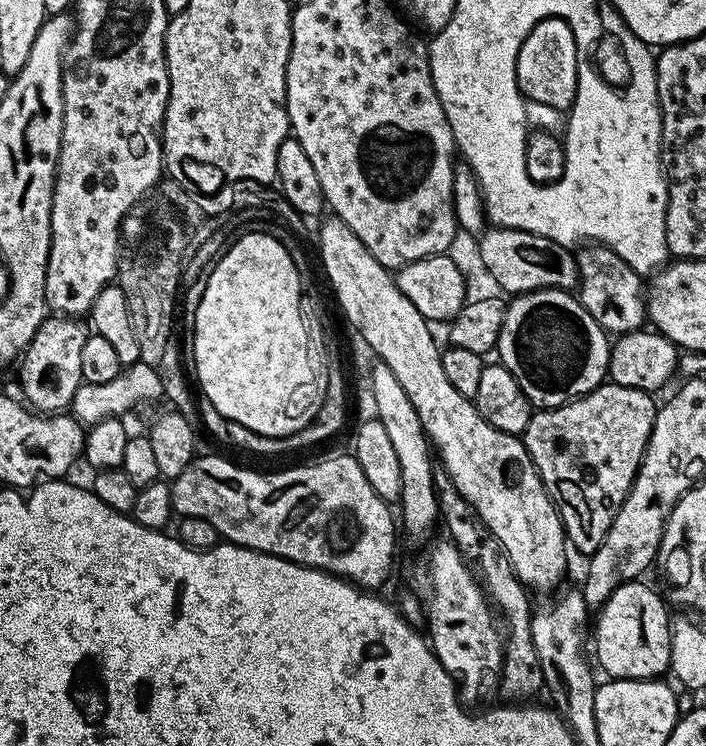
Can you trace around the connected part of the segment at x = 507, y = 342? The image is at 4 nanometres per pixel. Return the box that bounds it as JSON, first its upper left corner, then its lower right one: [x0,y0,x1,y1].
[494,288,610,410]

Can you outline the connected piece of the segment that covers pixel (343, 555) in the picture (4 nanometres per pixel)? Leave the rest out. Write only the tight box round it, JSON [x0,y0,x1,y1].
[171,454,398,590]

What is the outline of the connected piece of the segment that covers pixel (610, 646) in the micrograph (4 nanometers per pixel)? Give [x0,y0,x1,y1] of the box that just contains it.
[594,580,672,680]

